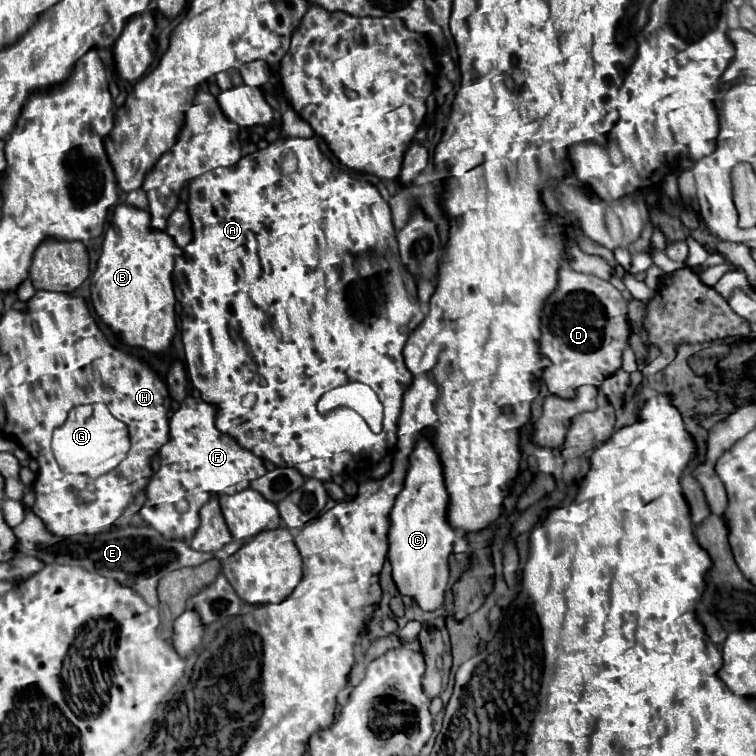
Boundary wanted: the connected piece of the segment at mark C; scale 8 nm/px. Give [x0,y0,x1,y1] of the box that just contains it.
[388,437,456,611]

